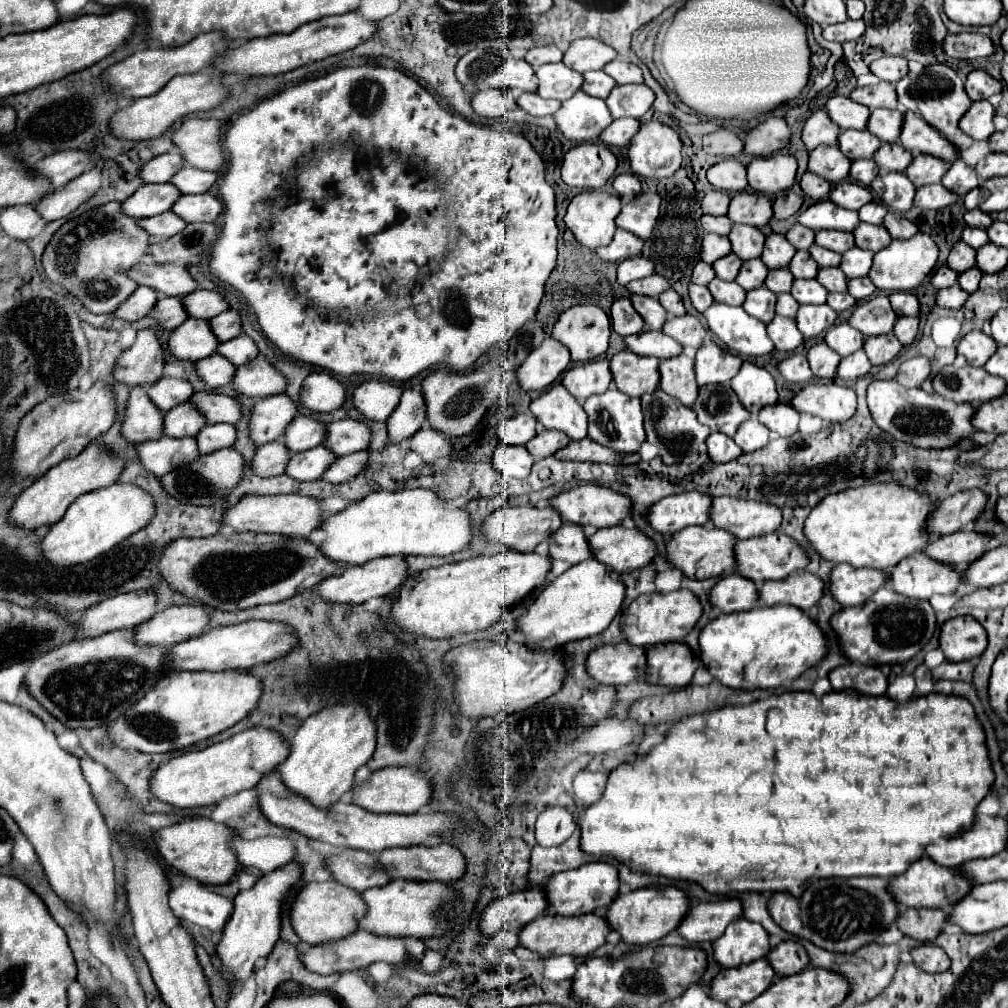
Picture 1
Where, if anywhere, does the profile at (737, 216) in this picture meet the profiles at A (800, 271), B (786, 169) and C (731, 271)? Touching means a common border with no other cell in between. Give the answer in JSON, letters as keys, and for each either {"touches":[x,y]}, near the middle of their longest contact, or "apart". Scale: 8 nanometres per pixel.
{"A":"apart","B":{"touches":[760,193]},"C":"apart"}

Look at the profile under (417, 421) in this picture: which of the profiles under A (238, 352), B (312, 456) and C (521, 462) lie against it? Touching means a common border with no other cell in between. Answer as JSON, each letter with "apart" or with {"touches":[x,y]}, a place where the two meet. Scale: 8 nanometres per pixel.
{"A":"apart","B":"apart","C":"apart"}

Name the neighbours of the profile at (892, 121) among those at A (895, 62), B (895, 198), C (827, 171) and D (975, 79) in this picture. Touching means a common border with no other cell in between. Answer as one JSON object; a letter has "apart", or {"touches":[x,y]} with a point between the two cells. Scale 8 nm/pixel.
{"A":"apart","B":"apart","C":"apart","D":"apart"}

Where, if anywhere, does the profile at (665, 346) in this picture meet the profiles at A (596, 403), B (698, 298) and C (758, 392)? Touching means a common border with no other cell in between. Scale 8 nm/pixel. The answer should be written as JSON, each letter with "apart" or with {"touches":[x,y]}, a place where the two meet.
{"A":"apart","B":"apart","C":"apart"}

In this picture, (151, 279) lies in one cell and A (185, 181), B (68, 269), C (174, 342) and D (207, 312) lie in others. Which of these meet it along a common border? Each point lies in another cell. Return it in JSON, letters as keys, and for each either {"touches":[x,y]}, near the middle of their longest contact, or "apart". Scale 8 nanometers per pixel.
{"A":"apart","B":{"touches":[130,277]},"C":"apart","D":{"touches":[189,292]}}

